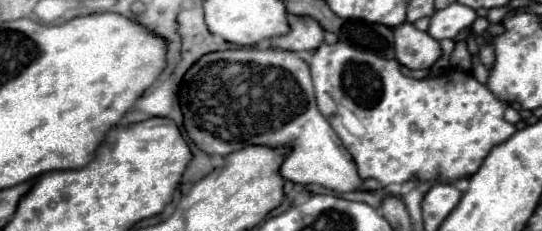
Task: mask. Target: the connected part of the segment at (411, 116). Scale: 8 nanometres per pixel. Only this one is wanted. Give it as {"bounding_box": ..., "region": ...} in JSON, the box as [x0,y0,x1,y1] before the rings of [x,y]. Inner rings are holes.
{"bounding_box":[311,41,517,187],"region":[[[337,41],[333,45],[329,43],[321,43],[315,53],[313,53],[313,59],[311,59],[311,75],[313,75],[313,85],[315,85],[315,97],[317,97],[317,109],[321,111],[321,115],[327,117],[327,123],[331,125],[331,129],[337,133],[337,137],[343,141],[345,149],[351,153],[355,165],[357,165],[357,173],[361,179],[377,179],[383,187],[391,185],[391,183],[407,183],[411,179],[417,179],[417,181],[457,181],[457,179],[463,179],[463,177],[471,177],[473,173],[477,173],[477,169],[481,167],[483,159],[489,155],[489,151],[495,147],[495,145],[501,145],[505,143],[515,131],[517,127],[509,121],[505,121],[503,113],[505,113],[505,107],[507,103],[503,103],[501,99],[497,99],[485,85],[481,85],[471,73],[465,73],[465,71],[459,71],[459,69],[447,69],[443,71],[441,75],[437,77],[431,77],[431,79],[411,79],[407,75],[401,73],[399,69],[399,63],[395,59],[383,59],[381,55],[373,55],[371,51],[361,51],[361,49],[355,49],[355,47],[349,47],[345,41]]]}

